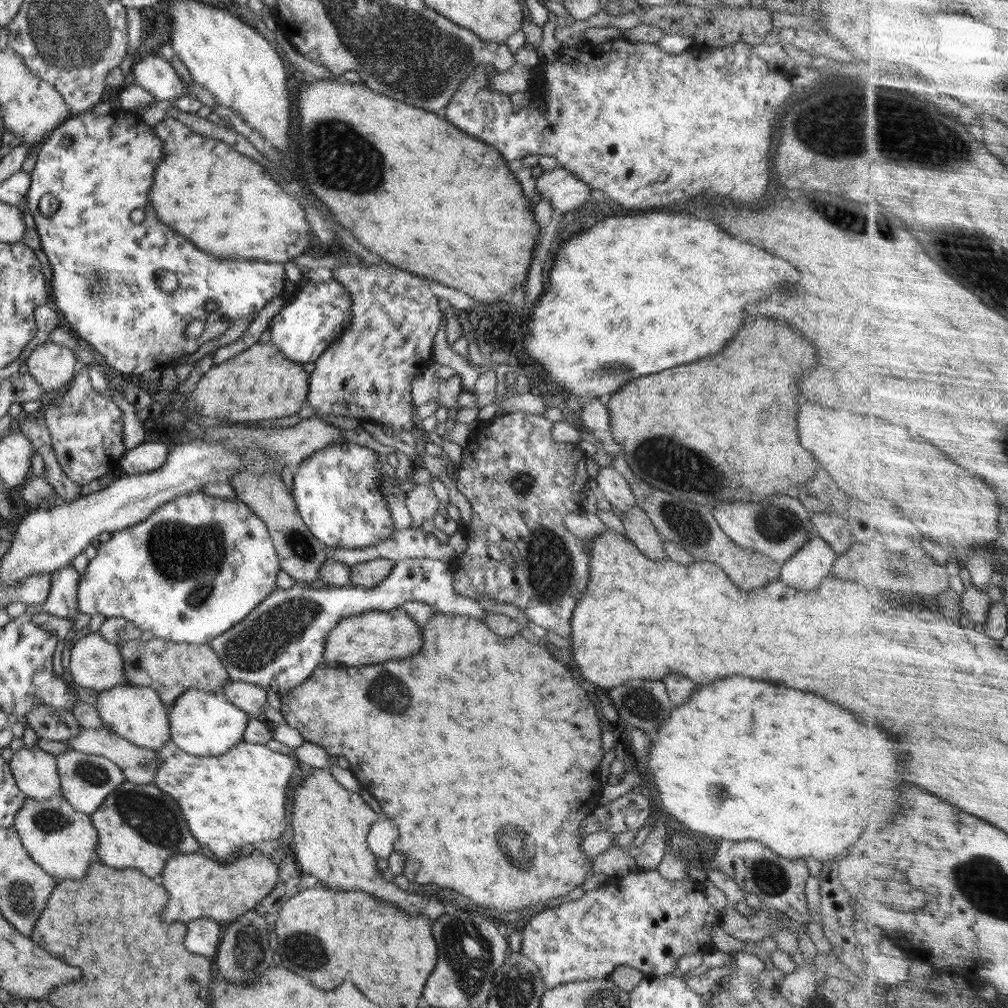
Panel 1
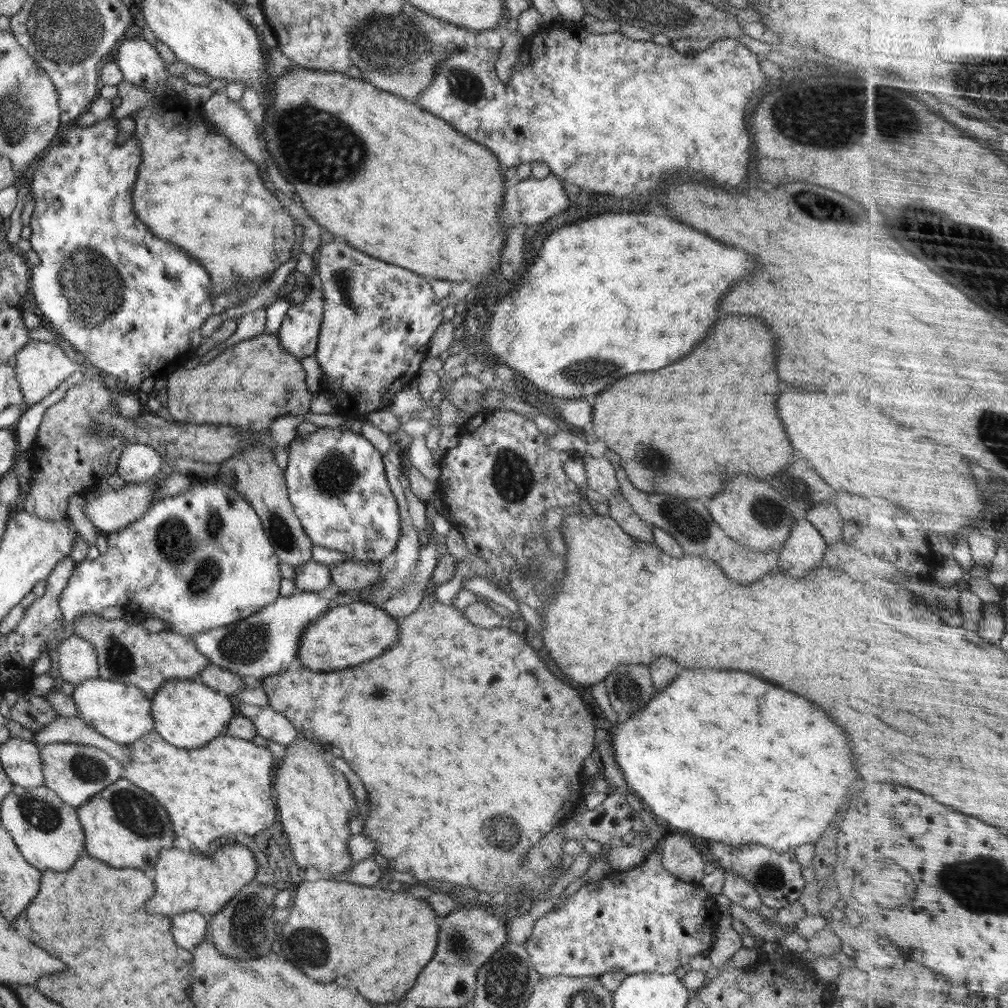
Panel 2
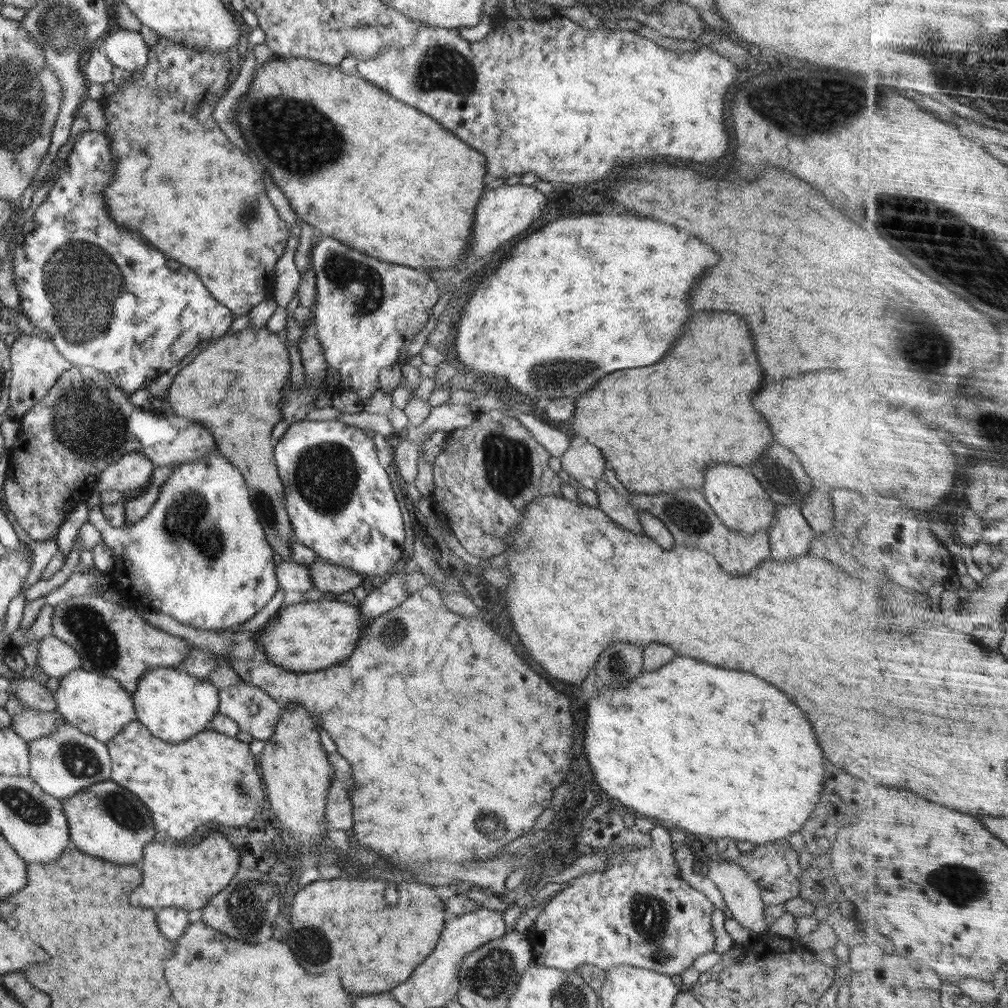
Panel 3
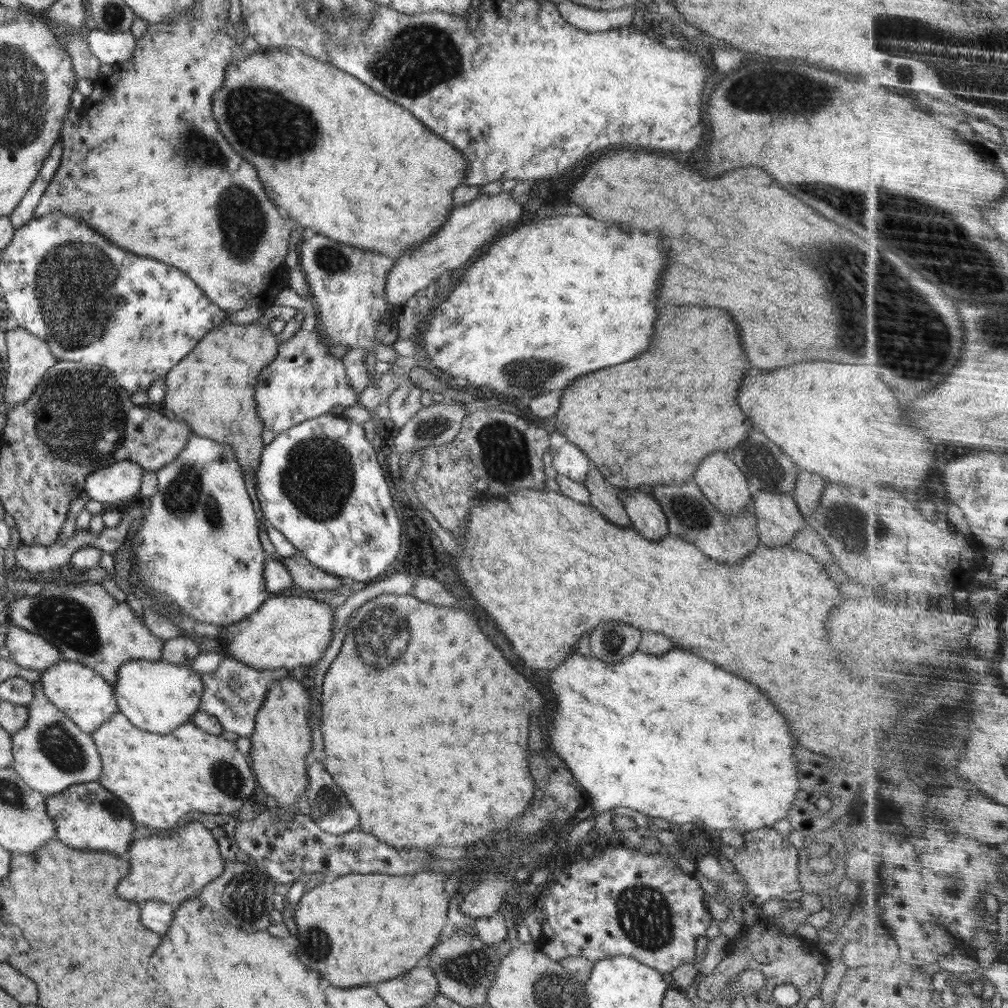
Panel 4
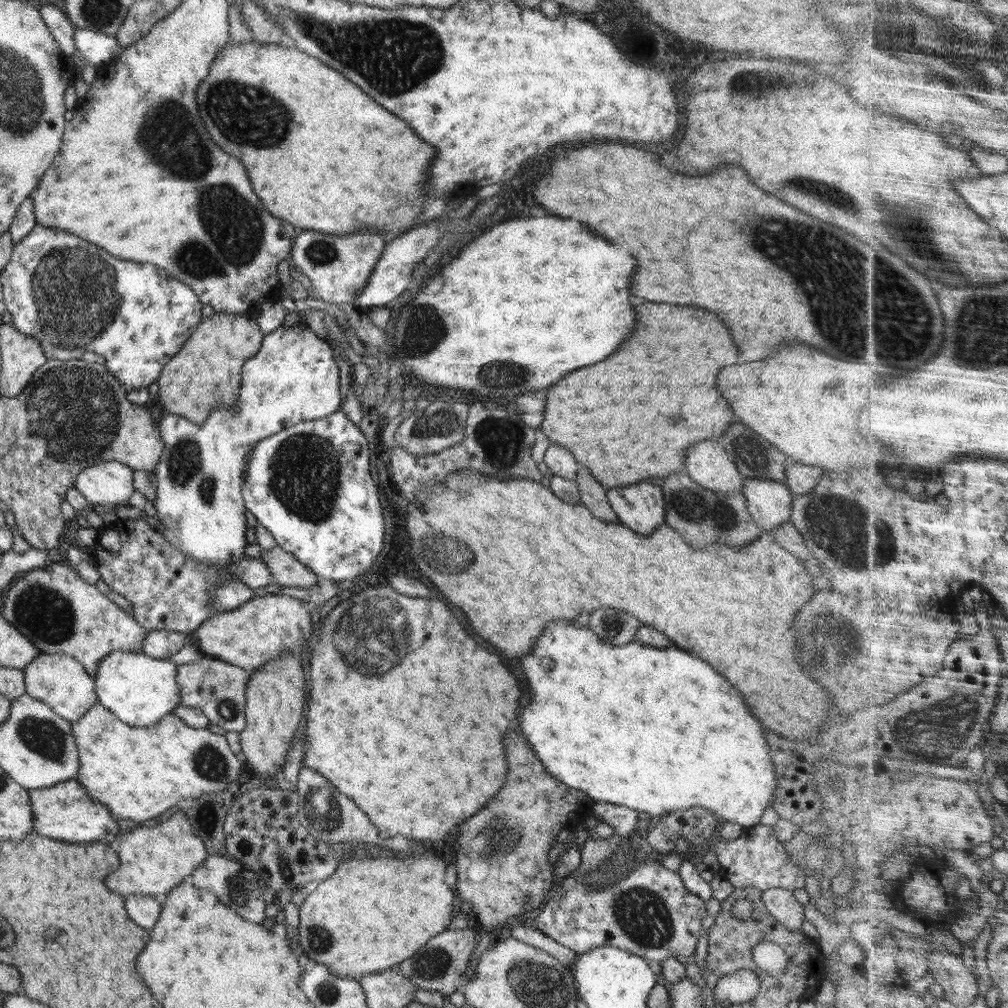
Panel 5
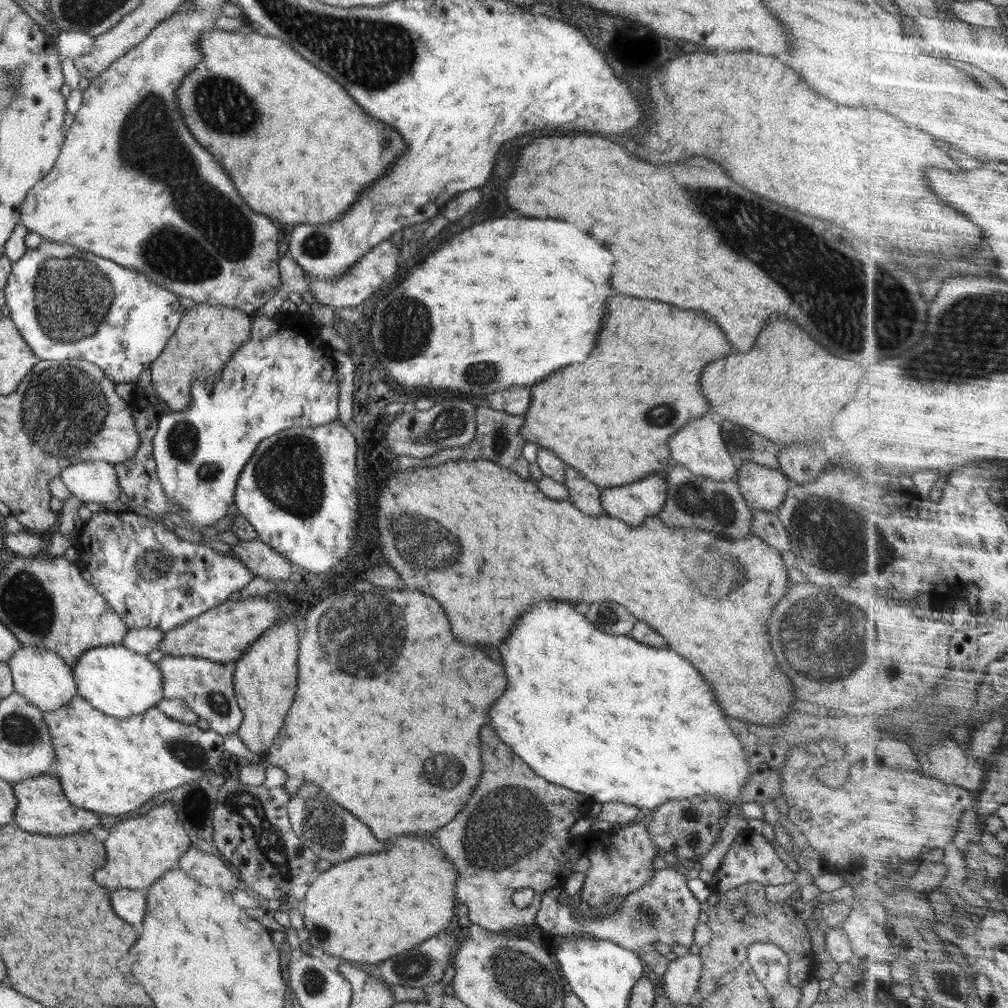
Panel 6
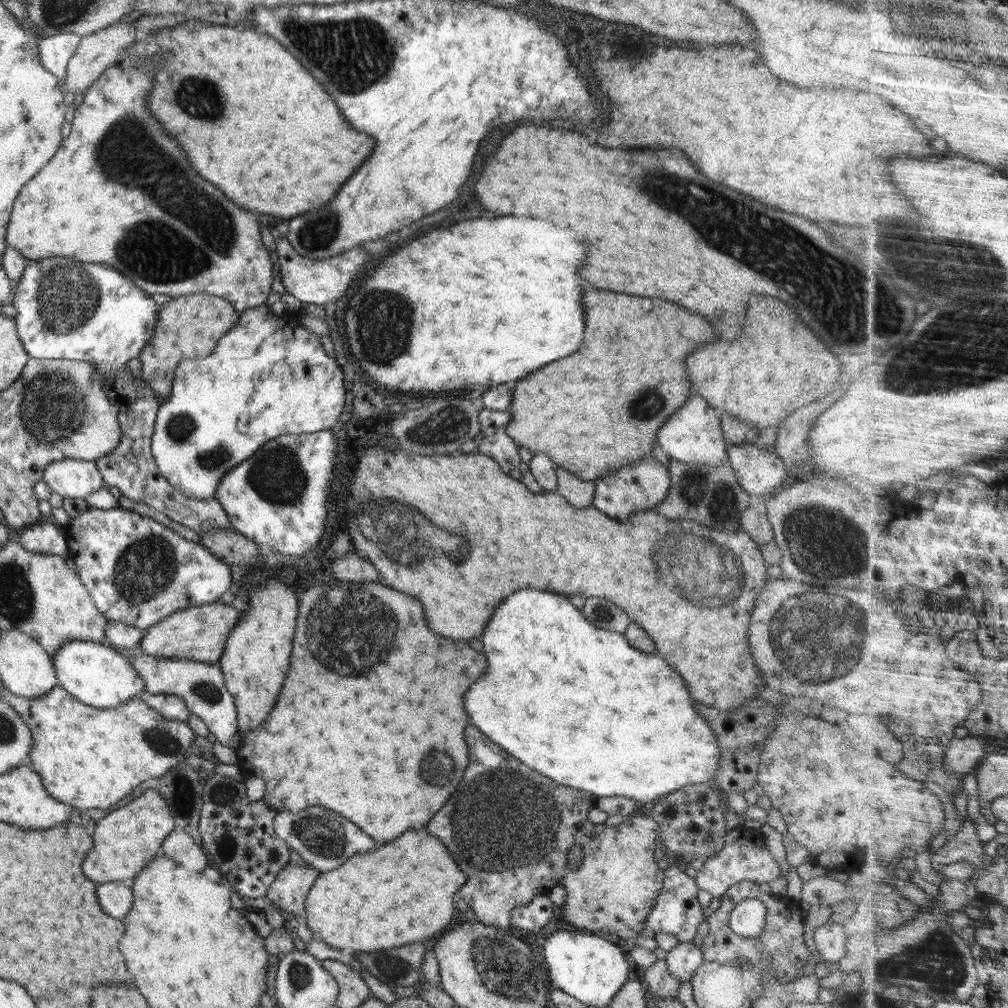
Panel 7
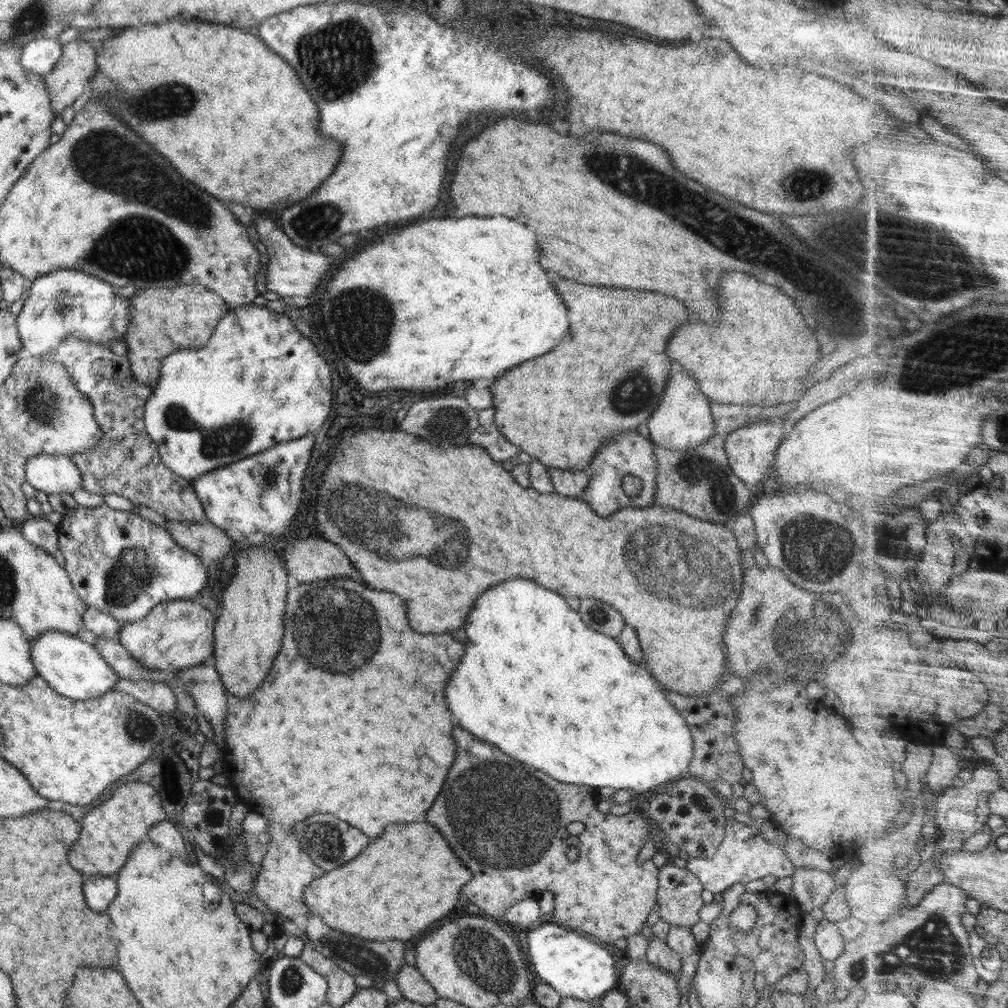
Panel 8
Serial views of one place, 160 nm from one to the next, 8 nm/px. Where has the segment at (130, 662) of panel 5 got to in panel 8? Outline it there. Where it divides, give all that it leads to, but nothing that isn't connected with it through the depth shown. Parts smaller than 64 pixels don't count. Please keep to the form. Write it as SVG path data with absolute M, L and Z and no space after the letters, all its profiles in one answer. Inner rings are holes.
M49 630L29 641L29 647L37 676L46 680L49 687L58 694L72 700L88 700L115 690L115 682L120 676L104 663L94 645L78 639L73 634Z

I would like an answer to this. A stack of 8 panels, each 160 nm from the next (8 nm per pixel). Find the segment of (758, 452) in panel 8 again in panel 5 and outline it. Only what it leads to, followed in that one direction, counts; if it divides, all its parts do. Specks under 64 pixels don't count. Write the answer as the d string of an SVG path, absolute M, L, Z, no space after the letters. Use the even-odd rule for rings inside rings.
M758 477L744 478L741 493L745 497L748 512L766 533L772 529L790 523L792 492L785 483L770 479L759 479Z

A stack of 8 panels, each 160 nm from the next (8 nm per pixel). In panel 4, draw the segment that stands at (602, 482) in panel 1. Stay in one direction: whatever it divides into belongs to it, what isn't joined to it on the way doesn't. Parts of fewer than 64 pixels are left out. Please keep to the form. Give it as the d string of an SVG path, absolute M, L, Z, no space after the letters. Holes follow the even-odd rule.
M568 442L568 444L560 446L558 452L555 452L551 466L558 474L583 483L590 464L592 463L588 462L588 458L574 444Z

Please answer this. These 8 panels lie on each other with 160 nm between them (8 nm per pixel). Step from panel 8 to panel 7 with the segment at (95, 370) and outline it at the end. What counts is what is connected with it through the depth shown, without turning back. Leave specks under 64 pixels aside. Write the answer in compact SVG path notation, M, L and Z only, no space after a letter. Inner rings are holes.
M119 368L120 374L104 374L103 389L108 398L119 406L118 424L121 426L121 439L109 455L95 460L96 468L103 476L107 487L116 486L121 496L126 496L136 502L144 502L149 507L164 512L166 516L180 523L182 526L194 530L198 534L212 532L214 529L226 529L232 532L232 525L228 520L227 512L214 498L198 500L184 496L183 492L175 488L161 475L151 453L151 438L154 423L161 399L141 377L135 375L128 368Z

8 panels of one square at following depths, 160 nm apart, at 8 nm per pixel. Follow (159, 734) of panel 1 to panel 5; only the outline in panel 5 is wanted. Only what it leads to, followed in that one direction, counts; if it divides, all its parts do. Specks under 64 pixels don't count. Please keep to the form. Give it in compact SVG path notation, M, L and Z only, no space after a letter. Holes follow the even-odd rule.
M40 653L23 669L23 675L25 693L47 704L58 716L70 722L80 720L93 704L98 703L93 677L72 656Z

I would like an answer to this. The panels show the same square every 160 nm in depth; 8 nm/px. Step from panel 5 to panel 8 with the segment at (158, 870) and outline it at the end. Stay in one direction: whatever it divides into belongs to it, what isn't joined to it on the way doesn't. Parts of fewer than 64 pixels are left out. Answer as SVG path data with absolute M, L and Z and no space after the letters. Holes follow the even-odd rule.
M130 781L113 791L108 800L91 808L81 818L80 838L72 844L68 852L68 860L72 868L80 870L86 876L94 876L94 874L115 876L124 866L132 848L140 841L146 840L148 829L163 820L170 820L170 817L160 806L158 792L144 782Z

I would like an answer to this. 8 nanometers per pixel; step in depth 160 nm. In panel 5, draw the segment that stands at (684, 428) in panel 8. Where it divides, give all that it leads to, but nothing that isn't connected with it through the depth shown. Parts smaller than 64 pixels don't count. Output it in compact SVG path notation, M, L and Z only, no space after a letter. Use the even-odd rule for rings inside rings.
M702 440L686 452L687 475L712 492L738 492L743 479L737 466L716 440Z

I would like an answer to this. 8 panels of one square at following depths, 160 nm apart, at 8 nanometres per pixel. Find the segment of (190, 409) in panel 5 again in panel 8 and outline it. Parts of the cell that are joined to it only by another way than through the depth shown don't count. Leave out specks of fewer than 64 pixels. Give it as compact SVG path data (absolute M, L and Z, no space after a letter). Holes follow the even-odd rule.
M199 284L140 290L130 298L130 306L132 320L123 338L127 359L135 379L152 388L157 385L162 359L181 348L203 347L230 309L221 296Z

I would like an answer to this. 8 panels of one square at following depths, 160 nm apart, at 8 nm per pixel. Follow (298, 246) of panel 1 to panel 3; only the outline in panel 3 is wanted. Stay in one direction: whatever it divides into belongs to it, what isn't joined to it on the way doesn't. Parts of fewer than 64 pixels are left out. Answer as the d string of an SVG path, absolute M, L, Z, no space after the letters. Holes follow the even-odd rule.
M158 35L158 38L158 44L150 47L150 52L148 52L148 66L140 74L133 74L130 82L127 81L119 91L108 96L104 94L98 100L103 105L104 118L108 122L108 127L104 133L109 138L109 147L113 160L117 162L115 164L114 180L104 190L106 208L108 208L108 214L110 214L110 218L114 222L118 222L120 226L130 228L134 232L140 232L164 256L191 268L200 276L200 280L211 292L211 295L216 300L219 300L220 304L231 310L231 315L235 320L243 314L248 314L252 308L263 300L274 296L276 263L283 255L291 233L284 220L280 220L279 214L276 214L276 208L270 204L270 200L266 196L262 172L254 170L252 160L242 152L242 149L238 150L236 145L230 142L230 139L216 124L216 120L212 118L212 113L214 113L219 100L229 90L227 85L232 68L229 54L226 54L226 52L224 54L210 54L204 49L192 49L190 46L184 46L184 44L176 44L176 41L164 36Z

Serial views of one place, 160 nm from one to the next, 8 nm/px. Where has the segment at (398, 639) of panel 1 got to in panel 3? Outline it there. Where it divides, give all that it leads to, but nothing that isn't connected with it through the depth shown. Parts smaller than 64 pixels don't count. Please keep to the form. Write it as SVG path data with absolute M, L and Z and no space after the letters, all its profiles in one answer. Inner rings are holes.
M304 601L280 609L261 630L259 644L268 662L294 672L314 672L346 662L369 622L349 602Z

